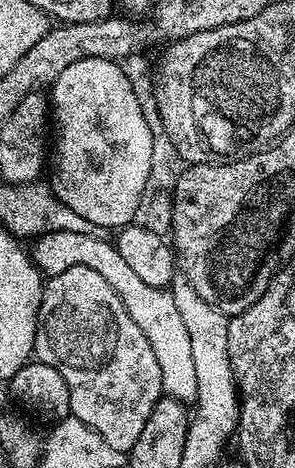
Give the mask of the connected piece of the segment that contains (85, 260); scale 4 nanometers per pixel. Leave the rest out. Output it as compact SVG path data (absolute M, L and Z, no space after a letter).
M75 232L44 234L33 241L33 262L38 271L47 277L64 274L64 270L72 270L72 266L88 266L92 270L96 270L96 274L100 274L100 278L104 278L108 282L108 286L112 286L112 290L116 290L116 294L124 302L128 314L132 314L132 322L136 322L136 326L140 326L140 330L144 330L144 338L148 338L148 346L152 346L152 354L156 354L156 363L160 366L163 393L171 400L181 400L187 406L193 405L198 398L198 386L196 384L196 365L192 360L192 341L188 338L184 318L180 318L180 310L176 310L173 295L166 288L148 286L148 282L143 282L136 275L136 270L132 270L132 266L128 266L128 262L124 262L124 258L120 258L117 247L111 241L109 244L108 241L101 240L100 236L98 234L92 236L76 234Z

